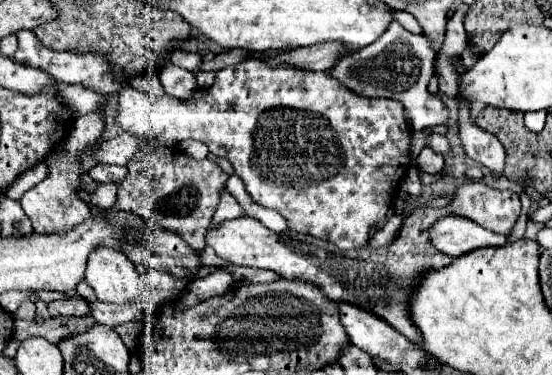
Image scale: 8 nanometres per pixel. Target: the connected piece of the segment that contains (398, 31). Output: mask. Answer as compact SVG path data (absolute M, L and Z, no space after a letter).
M391 22L391 26L387 28L385 34L381 34L371 46L345 54L333 68L331 68L331 76L345 88L353 90L355 94L361 94L365 98L395 98L405 106L405 118L411 124L413 130L425 130L431 128L435 124L447 124L447 108L441 102L439 96L429 94L427 84L429 78L433 76L433 58L435 58L435 50L431 48L431 42L425 34L417 36L407 32L401 24Z

